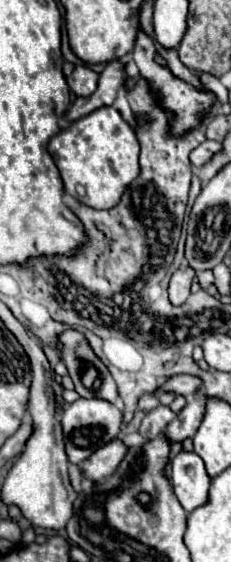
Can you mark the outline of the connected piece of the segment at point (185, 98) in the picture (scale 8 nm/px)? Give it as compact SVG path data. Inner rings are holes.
M139 27L139 31L137 31L137 41L135 41L135 47L133 47L131 53L133 53L133 61L137 63L141 75L143 75L145 79L149 79L149 83L153 85L153 91L155 91L157 97L161 99L161 105L171 111L173 133L175 133L175 135L181 135L181 133L185 133L187 129L195 127L195 125L199 123L201 113L213 103L213 95L201 93L201 91L193 89L191 85L187 85L187 83L183 83L181 79L173 77L173 75L169 73L169 69L165 69L163 65L157 65L157 63L153 61L153 57L155 57L155 43L153 43L153 39L151 39L141 27Z

